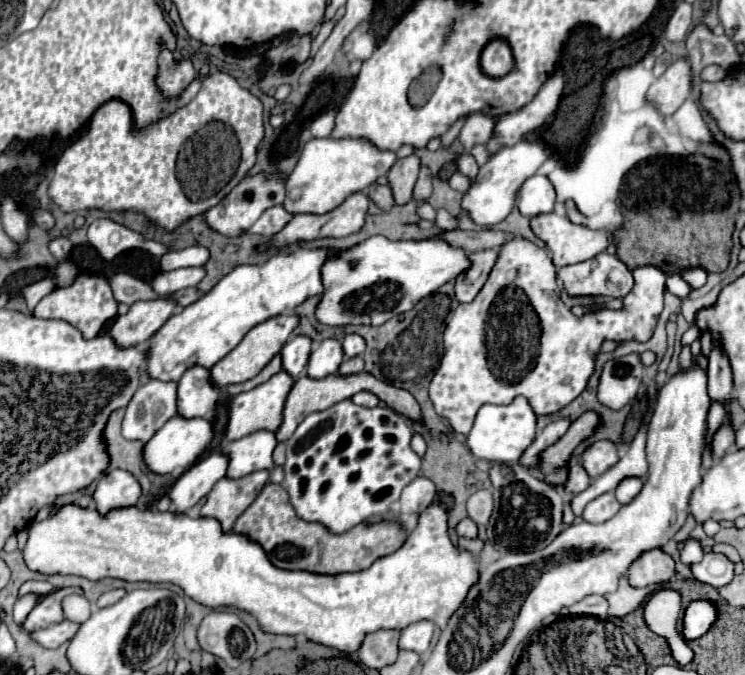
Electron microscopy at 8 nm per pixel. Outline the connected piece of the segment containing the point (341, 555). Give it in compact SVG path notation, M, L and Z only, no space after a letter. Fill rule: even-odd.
M267 483L259 497L245 509L245 513L235 523L235 533L245 533L257 543L263 545L273 565L281 569L299 569L309 573L323 573L323 575L339 575L339 573L355 573L363 571L373 565L375 559L393 553L405 543L405 527L397 521L375 521L363 525L355 525L347 533L331 533L325 525L307 523L295 515L287 491L283 485ZM321 557L321 565L319 565Z

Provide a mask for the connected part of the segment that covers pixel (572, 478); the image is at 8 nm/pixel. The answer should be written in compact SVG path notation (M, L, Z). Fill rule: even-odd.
M577 463L577 465L571 467L571 471L569 471L569 481L567 481L567 485L563 487L563 491L565 491L565 493L581 493L583 489L589 487L589 483L591 483L591 477L589 477L587 471L583 469L583 465Z

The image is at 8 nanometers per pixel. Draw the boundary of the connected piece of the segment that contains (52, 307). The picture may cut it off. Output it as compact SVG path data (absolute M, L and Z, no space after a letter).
M81 273L73 285L69 285L67 289L55 289L53 293L49 293L45 299L41 299L35 307L35 317L41 319L61 319L71 323L73 327L77 327L85 339L93 339L99 335L99 331L103 329L103 325L111 319L115 319L117 315L117 301L113 299L111 287L103 277L97 275L89 275L89 273Z

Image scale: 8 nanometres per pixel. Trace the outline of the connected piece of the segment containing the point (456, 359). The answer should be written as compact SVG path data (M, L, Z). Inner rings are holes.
M523 237L509 239L499 249L499 259L479 295L471 303L461 303L447 321L443 333L445 355L429 387L429 397L437 415L447 419L457 433L467 435L479 407L485 403L507 405L515 397L523 395L529 399L529 405L537 415L551 415L561 411L587 387L587 381L595 371L595 359L603 341L609 339L621 345L627 341L643 343L651 339L657 319L663 311L665 273L649 265L637 267L633 275L635 287L627 297L623 297L621 309L597 309L585 313L583 317L575 317L561 301L555 265L549 253Z

